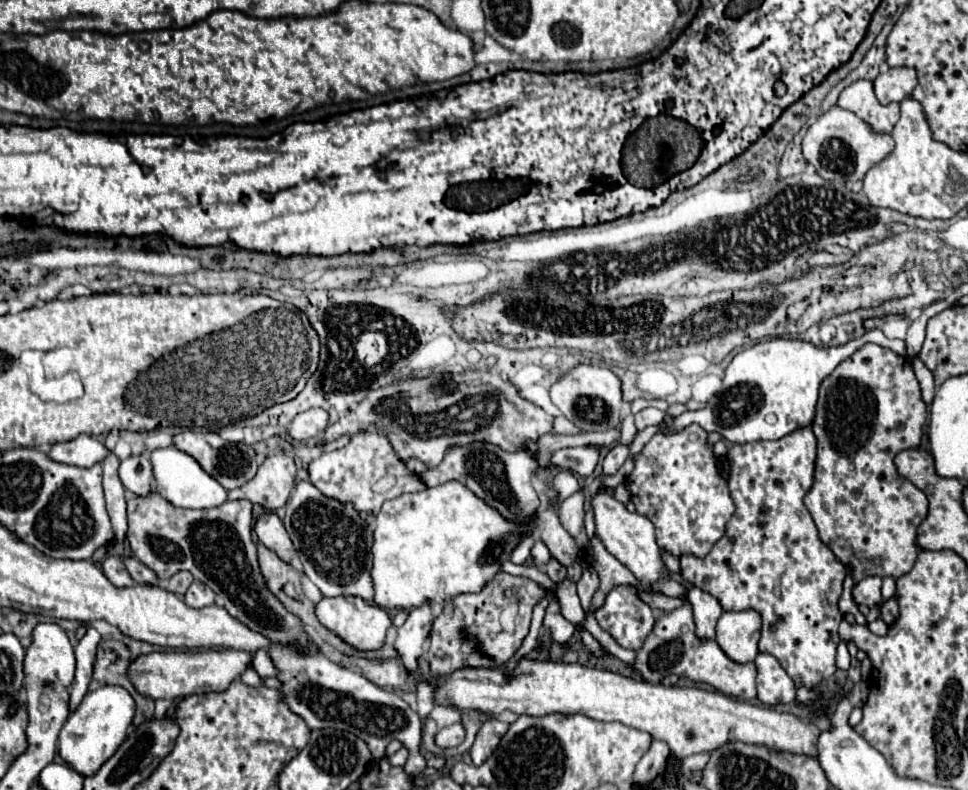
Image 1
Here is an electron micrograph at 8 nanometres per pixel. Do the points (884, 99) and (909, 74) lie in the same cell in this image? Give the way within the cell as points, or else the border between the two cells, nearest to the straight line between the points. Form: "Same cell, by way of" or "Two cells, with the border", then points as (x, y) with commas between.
Same cell, by way of (882, 94), (887, 85)

